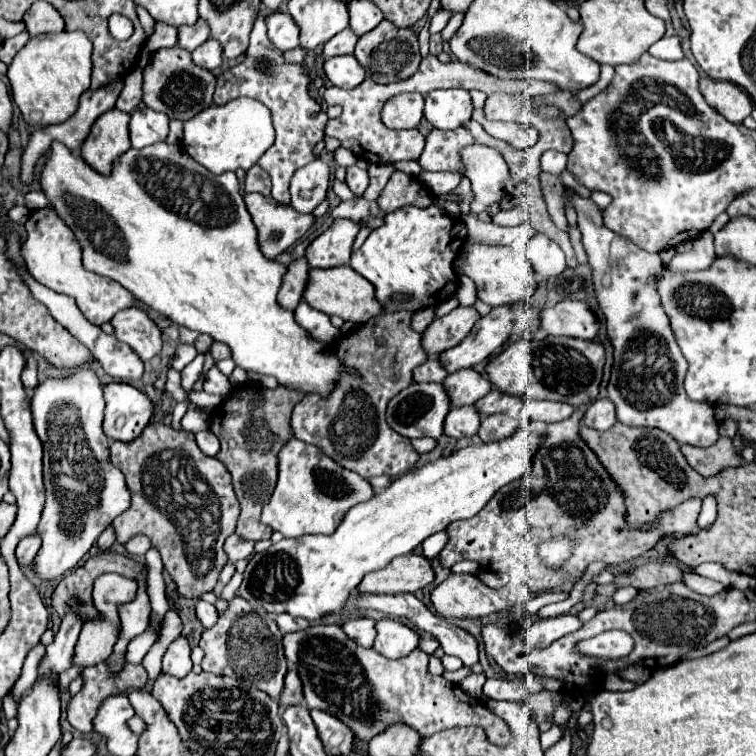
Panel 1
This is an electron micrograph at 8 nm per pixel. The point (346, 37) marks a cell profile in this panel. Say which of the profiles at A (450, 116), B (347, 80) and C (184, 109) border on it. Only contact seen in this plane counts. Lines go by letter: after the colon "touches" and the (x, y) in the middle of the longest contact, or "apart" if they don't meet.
A: apart
B: touches (338, 55)
C: apart

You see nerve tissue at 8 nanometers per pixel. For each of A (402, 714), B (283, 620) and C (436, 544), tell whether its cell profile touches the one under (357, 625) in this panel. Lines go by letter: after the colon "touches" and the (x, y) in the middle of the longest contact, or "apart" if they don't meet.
A: touches (354, 640)
B: apart
C: apart

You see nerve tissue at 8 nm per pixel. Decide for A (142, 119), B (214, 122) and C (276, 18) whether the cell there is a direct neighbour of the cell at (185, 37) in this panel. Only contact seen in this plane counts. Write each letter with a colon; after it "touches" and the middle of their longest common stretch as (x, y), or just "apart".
A: apart
B: apart
C: apart

